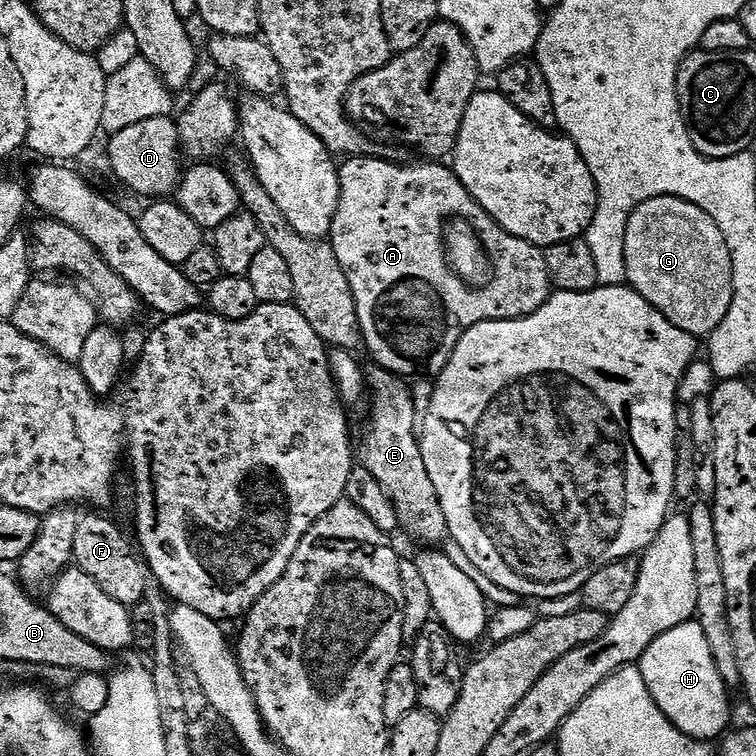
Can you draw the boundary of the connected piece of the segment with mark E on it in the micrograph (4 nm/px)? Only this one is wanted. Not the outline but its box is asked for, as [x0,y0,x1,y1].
[358,362,449,546]

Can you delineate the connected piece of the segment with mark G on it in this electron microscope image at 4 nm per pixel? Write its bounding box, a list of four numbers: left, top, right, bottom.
[624,196,734,338]

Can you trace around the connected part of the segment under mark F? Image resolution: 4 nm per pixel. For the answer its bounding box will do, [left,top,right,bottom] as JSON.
[74,515,148,606]

